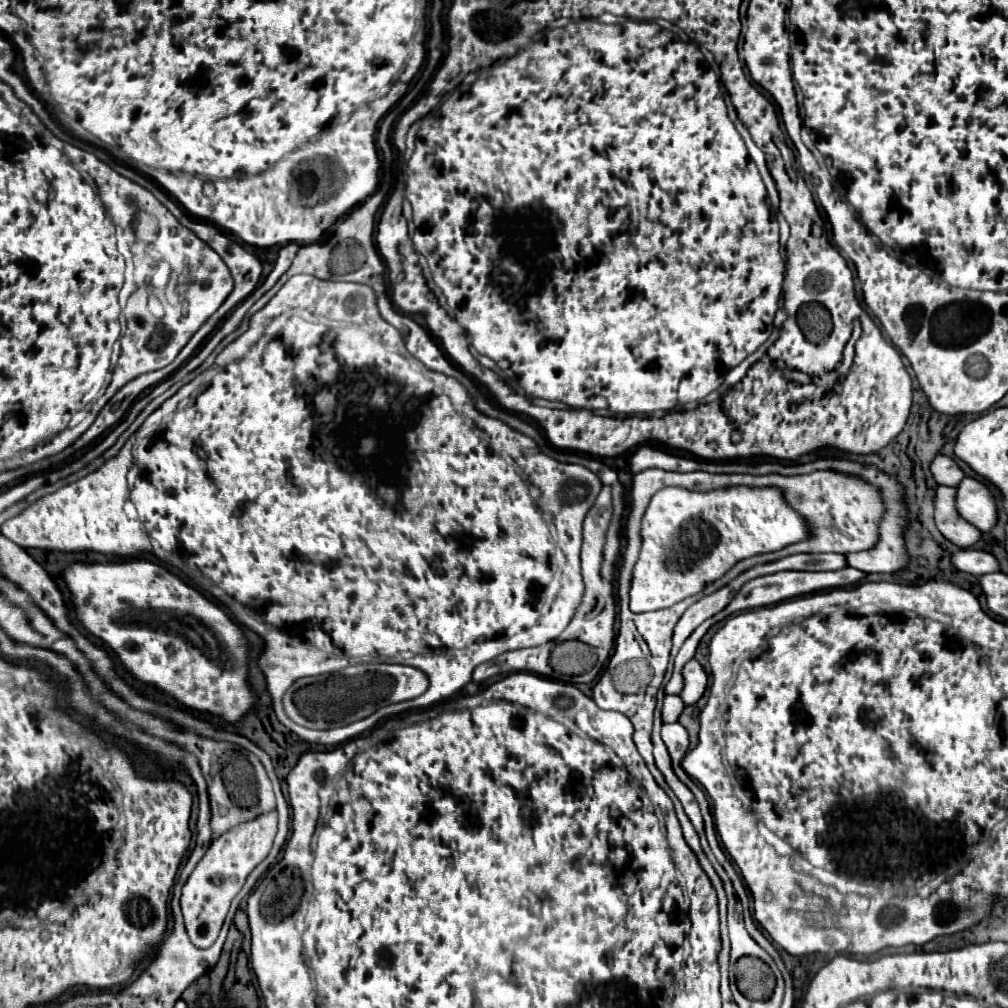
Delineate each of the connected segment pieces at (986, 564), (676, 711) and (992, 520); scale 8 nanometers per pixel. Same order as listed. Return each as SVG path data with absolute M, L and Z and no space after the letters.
M958 550L952 554L952 564L968 574L974 576L982 576L988 572L998 572L998 562L992 554L984 552L984 550Z
M666 696L664 708L662 708L662 722L676 722L682 710L684 710L684 704L680 702L680 696Z
M964 478L956 486L956 510L980 532L988 532L996 524L996 502L990 488L974 478Z

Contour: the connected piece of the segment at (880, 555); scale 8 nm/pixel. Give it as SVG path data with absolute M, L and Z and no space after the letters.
M900 500L900 512L884 512L880 516L880 538L874 548L862 550L862 552L850 552L846 554L848 566L862 570L866 574L870 572L896 572L904 564L904 540L900 538L900 530L906 526L906 504Z

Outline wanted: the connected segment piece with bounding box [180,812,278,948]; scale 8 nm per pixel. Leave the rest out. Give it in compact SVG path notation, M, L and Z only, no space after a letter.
M274 812L274 814L264 814L252 822L236 826L236 830L230 830L228 834L224 834L224 838L212 842L204 858L198 862L198 866L190 874L186 886L182 888L180 904L182 904L184 922L186 922L186 932L194 946L210 948L216 942L232 898L244 886L248 874L268 856L276 836L276 822L278 818Z

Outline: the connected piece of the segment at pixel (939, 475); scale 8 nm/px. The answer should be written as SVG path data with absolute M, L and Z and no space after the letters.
M936 456L930 464L930 472L936 484L942 484L942 486L956 486L964 478L964 472L948 456Z

